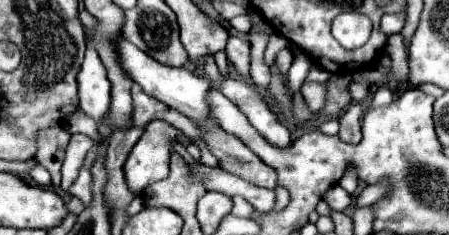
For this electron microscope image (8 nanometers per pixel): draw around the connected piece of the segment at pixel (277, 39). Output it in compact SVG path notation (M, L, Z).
M272 33L270 35L270 41L268 41L268 47L266 47L266 65L274 65L274 57L276 57L276 53L280 51L280 49L286 49L288 47L288 41L284 39L284 37L280 37L278 33Z

